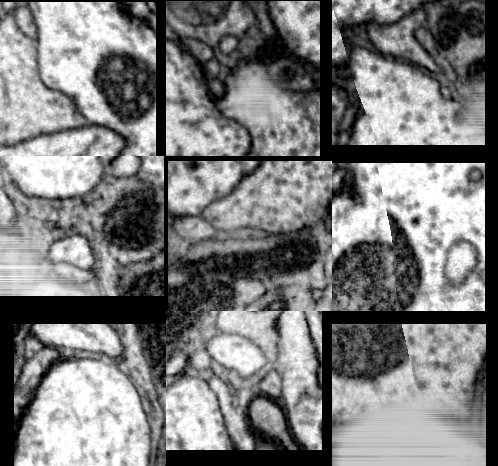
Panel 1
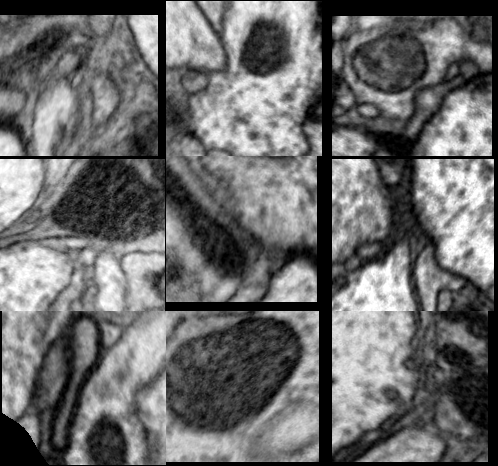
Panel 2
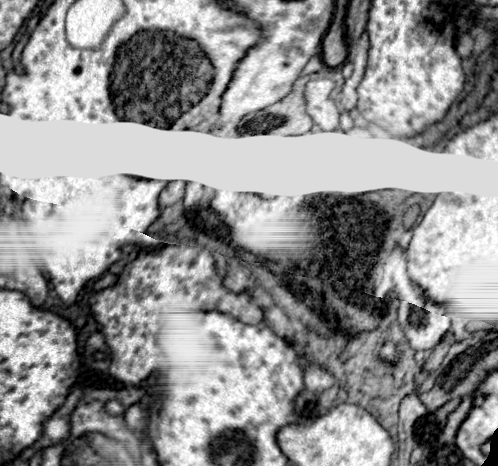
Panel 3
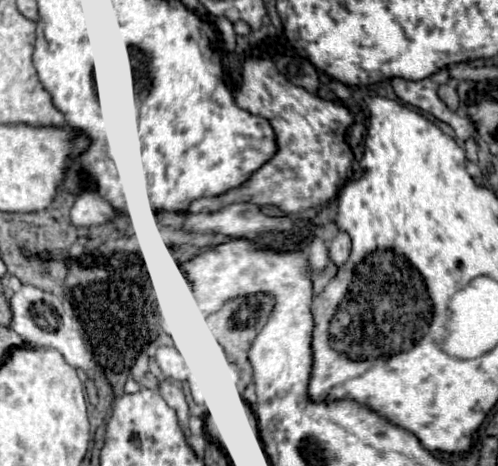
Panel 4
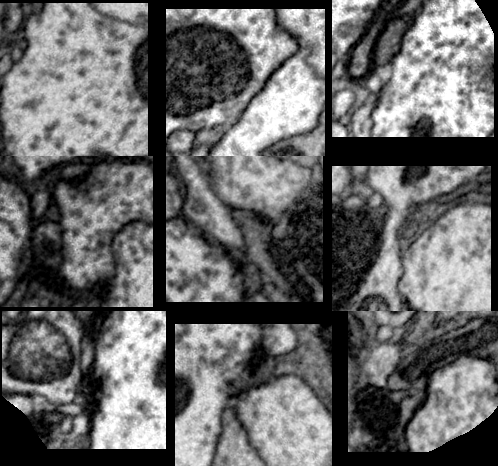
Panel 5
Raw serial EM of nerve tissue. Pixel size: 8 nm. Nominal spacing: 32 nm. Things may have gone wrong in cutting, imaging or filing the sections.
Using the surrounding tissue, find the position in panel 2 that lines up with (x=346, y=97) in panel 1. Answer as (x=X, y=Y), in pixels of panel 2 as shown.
(x=389, y=235)

